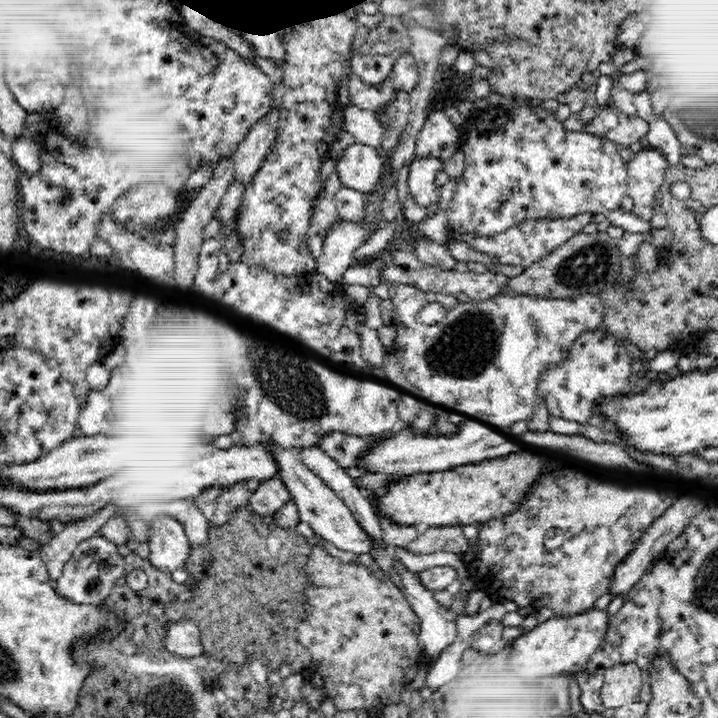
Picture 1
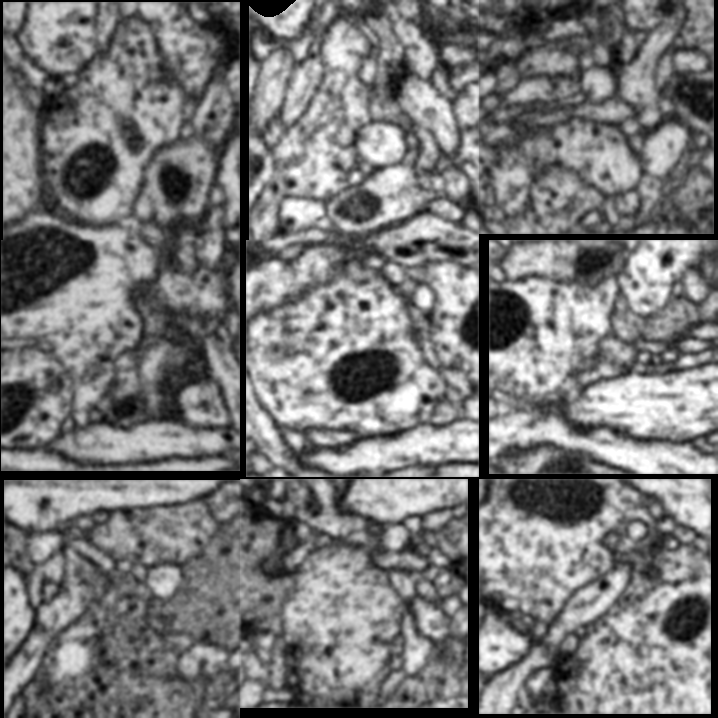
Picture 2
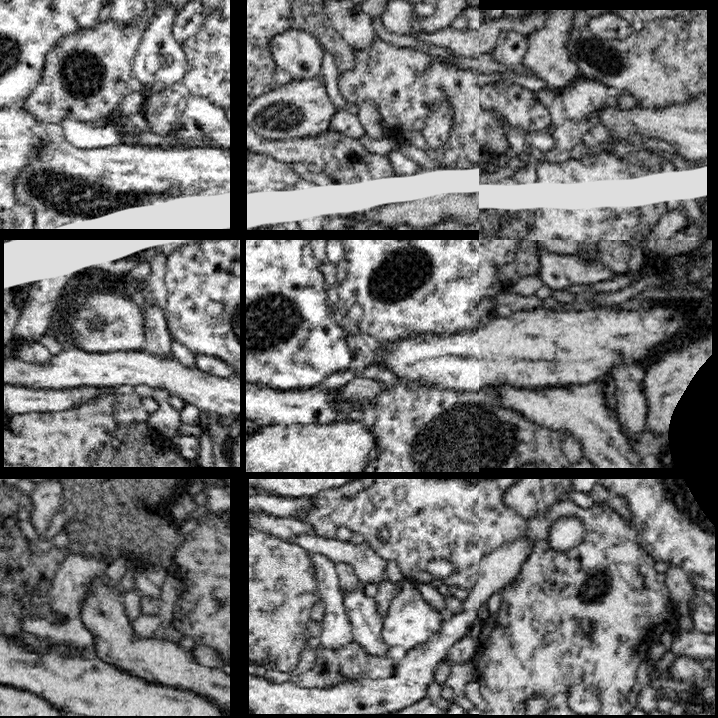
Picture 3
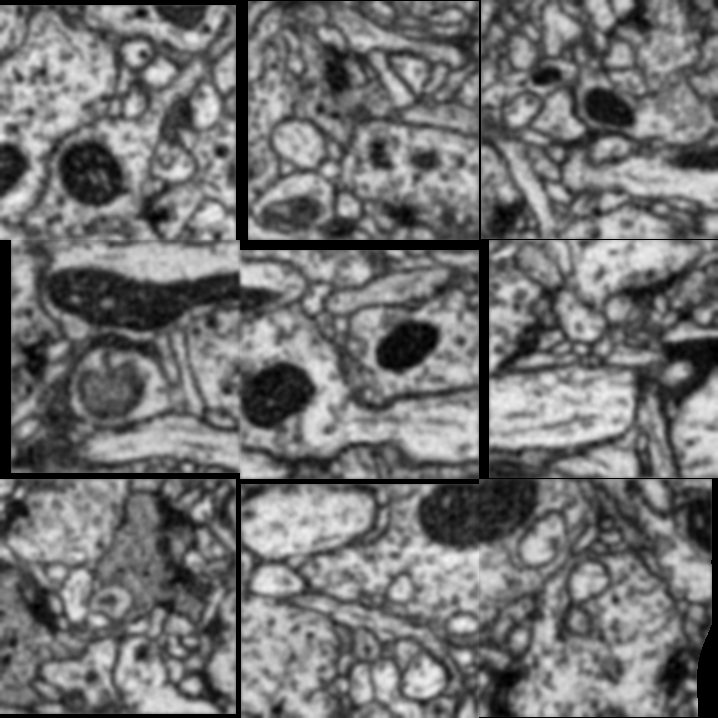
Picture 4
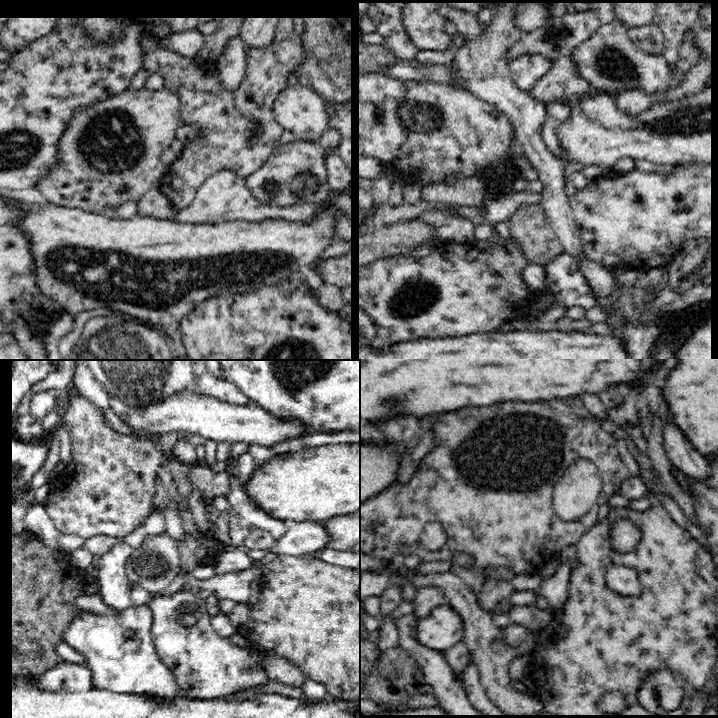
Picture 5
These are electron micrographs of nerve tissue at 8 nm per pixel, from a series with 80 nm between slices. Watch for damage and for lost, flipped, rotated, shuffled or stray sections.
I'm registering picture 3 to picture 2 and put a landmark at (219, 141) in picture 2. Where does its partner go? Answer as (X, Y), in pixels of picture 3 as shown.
(135, 41)

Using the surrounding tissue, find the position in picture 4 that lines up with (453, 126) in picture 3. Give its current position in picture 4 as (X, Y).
(466, 207)

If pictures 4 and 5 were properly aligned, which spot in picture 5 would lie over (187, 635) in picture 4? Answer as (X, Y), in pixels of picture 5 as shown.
(234, 596)

